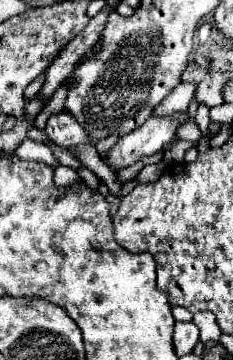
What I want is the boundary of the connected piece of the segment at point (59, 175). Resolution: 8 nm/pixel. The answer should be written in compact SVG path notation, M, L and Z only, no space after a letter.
M64 165L54 167L54 183L56 183L58 187L68 187L68 185L72 185L72 183L78 181L78 179L80 179L80 177L78 177L78 173L76 173L74 169L64 167Z

